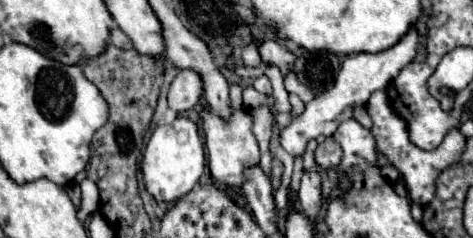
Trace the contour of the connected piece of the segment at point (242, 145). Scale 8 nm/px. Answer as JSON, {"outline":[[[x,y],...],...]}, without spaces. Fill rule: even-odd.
{"outline":[[[232,85],[230,87],[230,99],[232,99],[234,115],[228,121],[212,115],[208,109],[202,113],[204,133],[206,133],[206,149],[208,149],[208,161],[210,161],[210,173],[212,173],[216,183],[230,185],[236,191],[242,189],[242,181],[244,181],[242,171],[260,161],[258,143],[256,143],[256,137],[252,135],[250,111],[242,105],[242,89],[244,87],[240,87],[240,85]]]}

